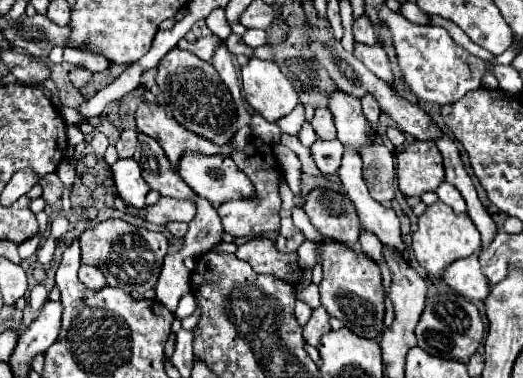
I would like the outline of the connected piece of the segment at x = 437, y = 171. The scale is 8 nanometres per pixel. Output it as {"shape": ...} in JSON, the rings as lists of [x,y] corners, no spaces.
{"shape":[[[414,140],[398,154],[398,188],[404,196],[434,192],[442,182],[444,166],[434,142]]]}

